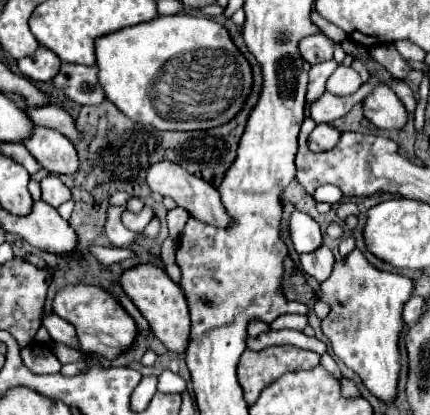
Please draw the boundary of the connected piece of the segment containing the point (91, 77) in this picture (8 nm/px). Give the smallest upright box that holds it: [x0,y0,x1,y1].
[53,63,105,105]

